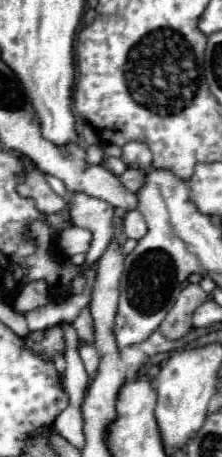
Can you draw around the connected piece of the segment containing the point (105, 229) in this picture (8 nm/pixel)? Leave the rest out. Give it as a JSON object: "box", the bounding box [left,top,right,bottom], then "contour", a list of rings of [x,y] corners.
{"box":[67,193,115,269],"contour":[[[69,193],[67,203],[71,223],[77,227],[85,227],[93,233],[91,249],[87,251],[87,259],[83,263],[85,269],[89,269],[91,263],[97,261],[111,243],[115,229],[115,207],[107,201],[89,197],[85,193]]]}

